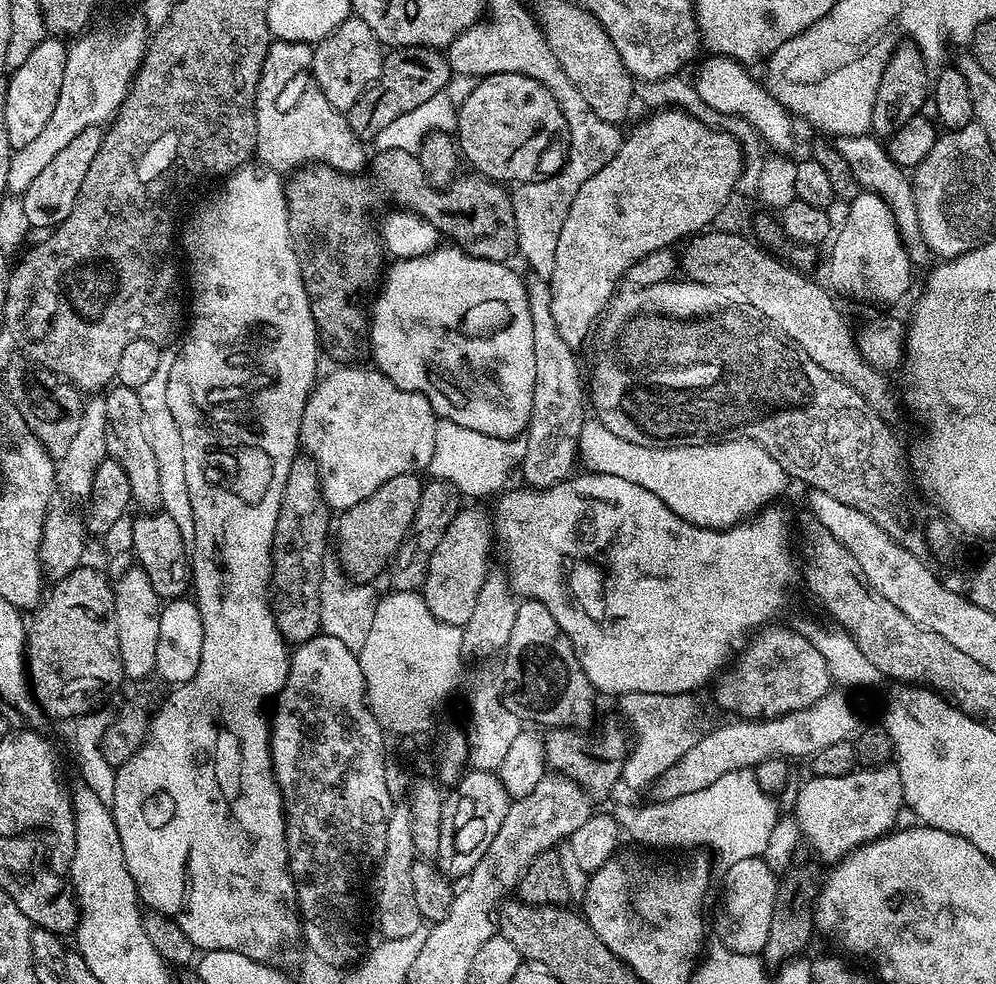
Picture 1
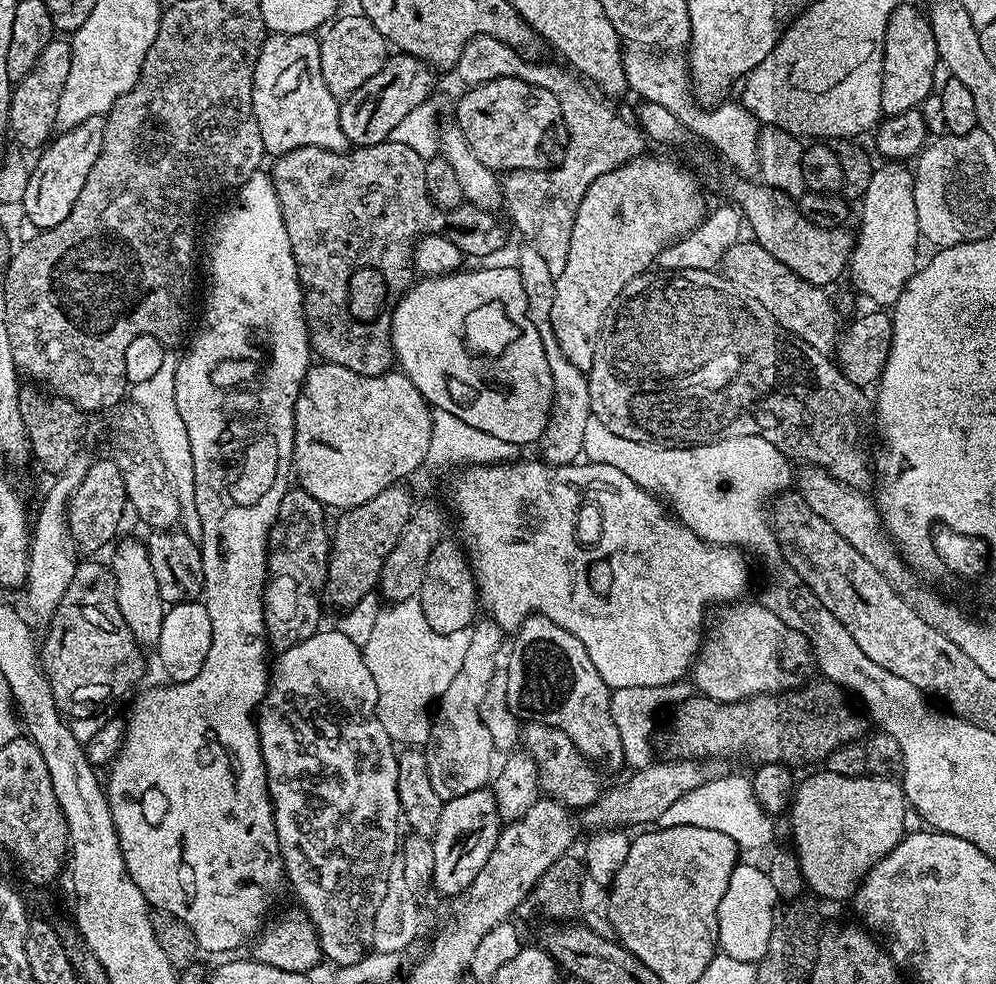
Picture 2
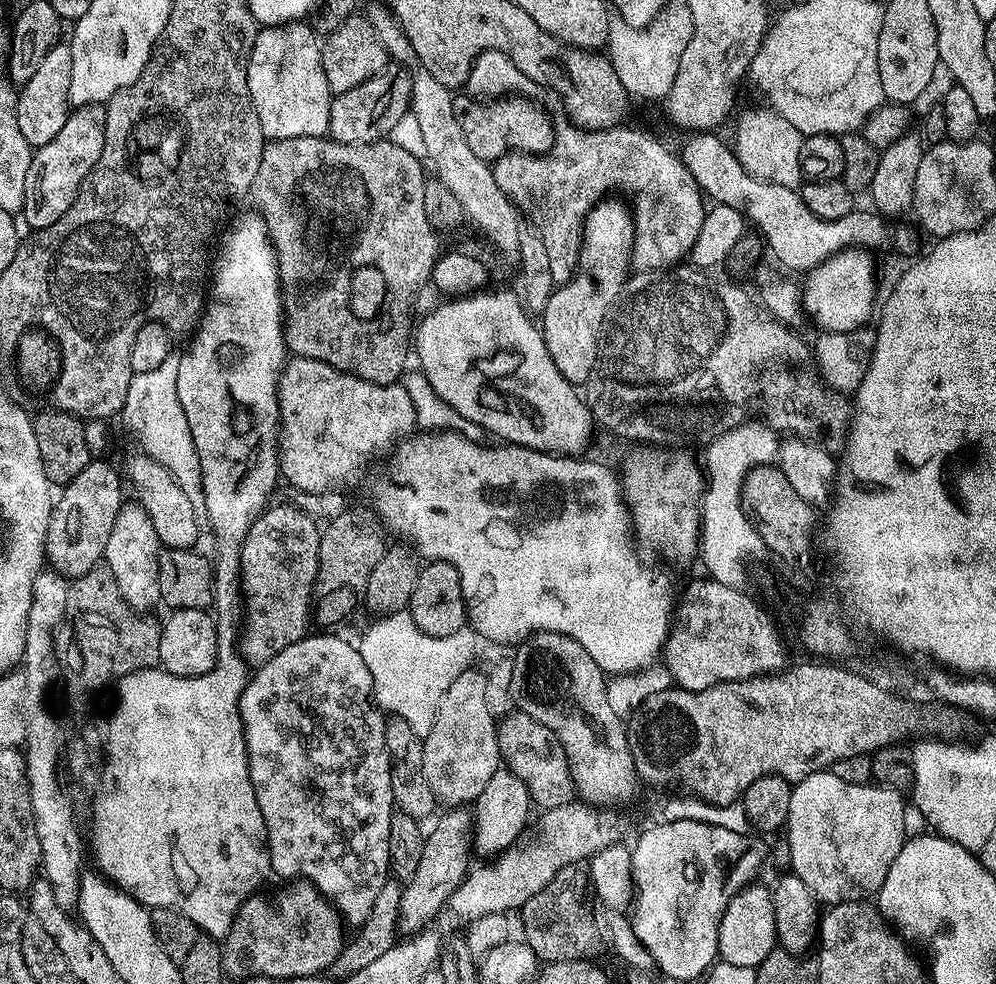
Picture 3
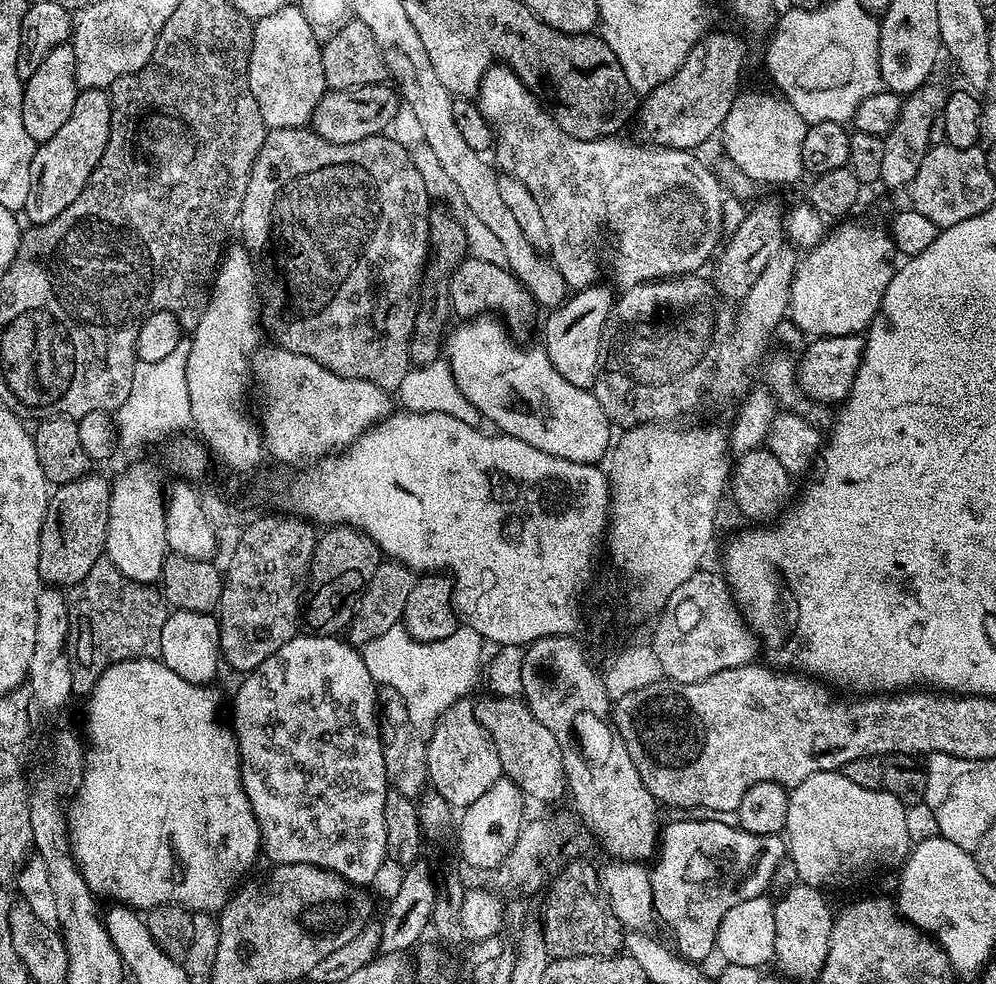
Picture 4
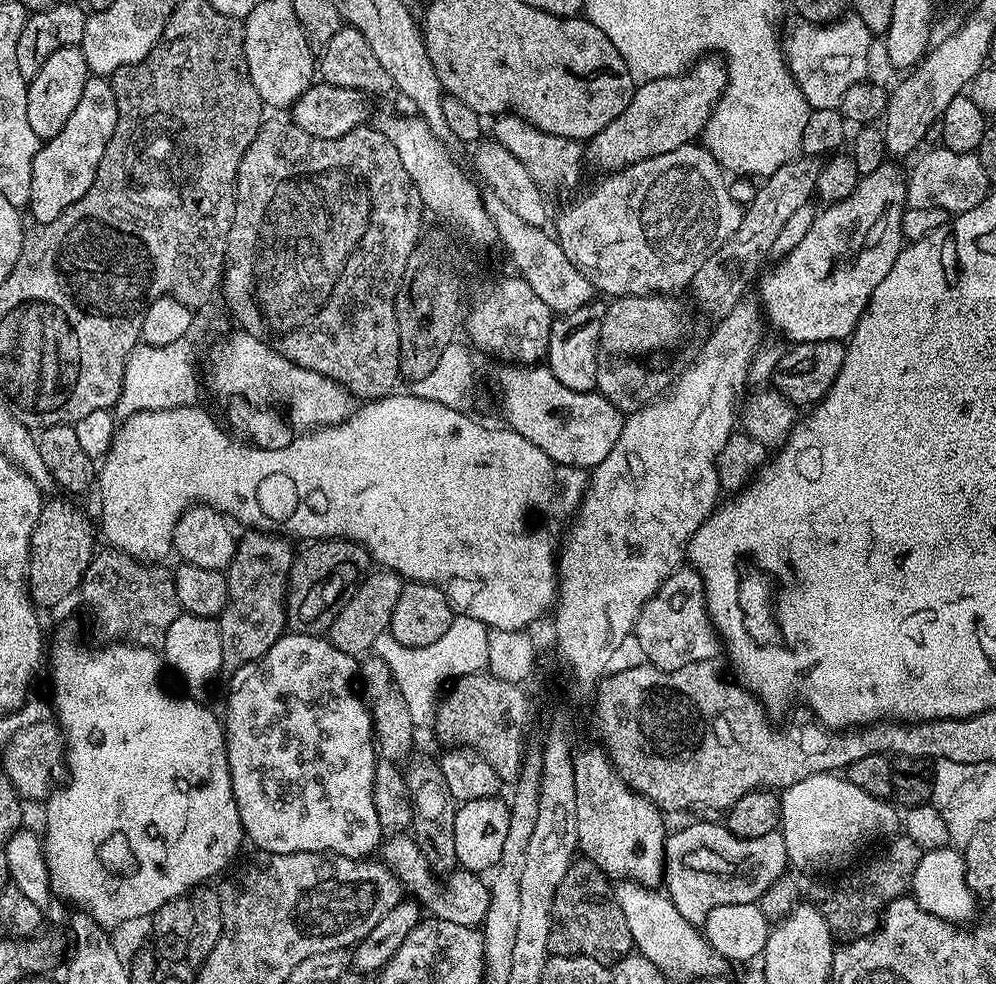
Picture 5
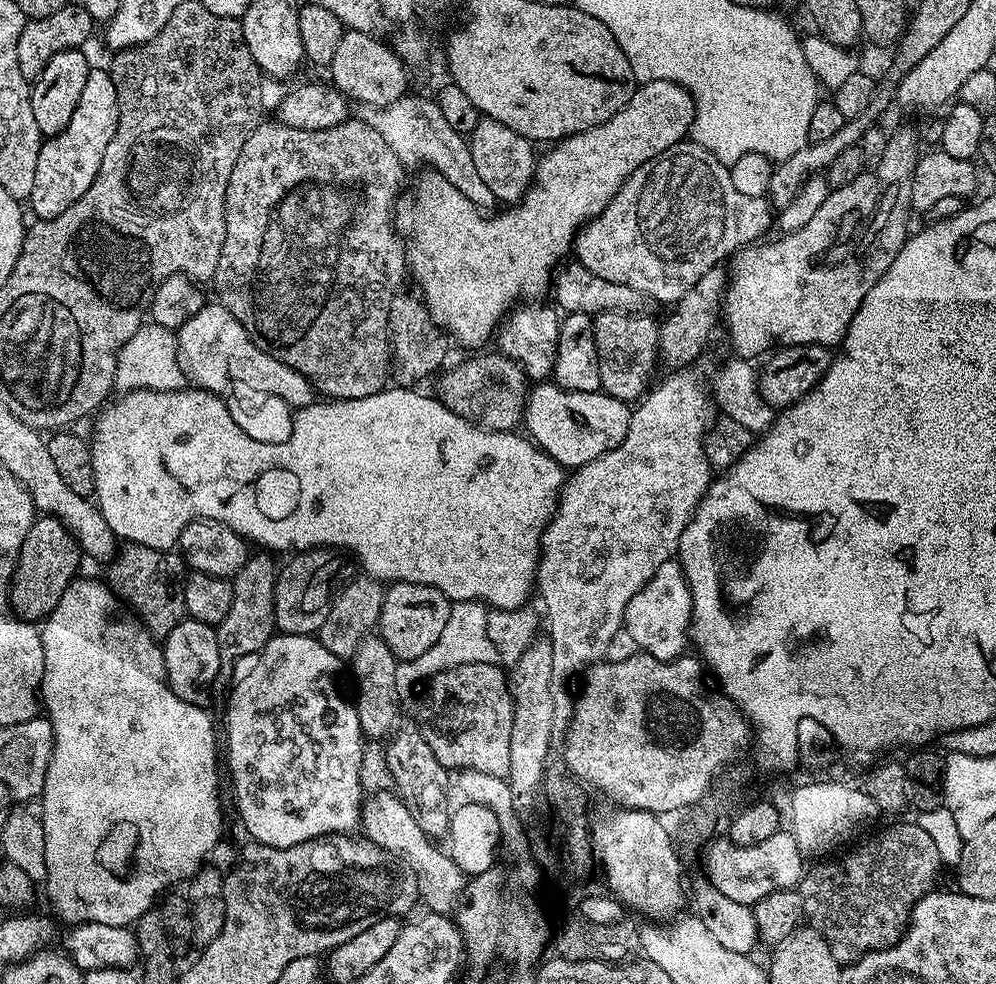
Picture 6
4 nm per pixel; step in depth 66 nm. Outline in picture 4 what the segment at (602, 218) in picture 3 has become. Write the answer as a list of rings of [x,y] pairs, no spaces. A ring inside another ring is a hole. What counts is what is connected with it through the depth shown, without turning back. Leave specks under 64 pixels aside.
[[[597,282],[587,288],[573,291],[558,308],[551,309],[544,320],[542,347],[550,358],[554,370],[579,388],[591,390],[596,384],[600,369],[600,343],[602,326],[606,326],[608,312],[612,308],[614,293]]]

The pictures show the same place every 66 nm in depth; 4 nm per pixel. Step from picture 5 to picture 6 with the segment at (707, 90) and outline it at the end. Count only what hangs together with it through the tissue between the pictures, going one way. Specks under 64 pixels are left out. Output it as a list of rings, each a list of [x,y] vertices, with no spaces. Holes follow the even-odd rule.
[[[645,80],[643,81],[643,83],[641,83],[639,87],[637,87],[636,92],[632,96],[632,101],[628,103],[628,105],[622,110],[618,110],[618,114],[614,114],[614,118],[610,118],[606,122],[602,122],[602,126],[594,126],[590,130],[582,130],[578,134],[574,134],[573,136],[568,136],[567,138],[565,138],[565,140],[559,141],[559,143],[557,143],[555,146],[549,147],[552,149],[550,149],[549,152],[545,154],[545,156],[541,155],[539,159],[537,159],[534,179],[532,181],[532,187],[529,188],[527,196],[525,196],[523,200],[511,206],[505,207],[503,209],[505,212],[500,212],[497,214],[497,216],[490,216],[494,214],[485,214],[483,211],[481,211],[481,209],[476,207],[476,204],[472,202],[470,198],[462,195],[462,193],[460,193],[458,189],[455,189],[454,186],[448,183],[448,181],[443,179],[443,177],[439,176],[437,173],[430,172],[428,173],[429,174],[428,176],[422,177],[421,180],[417,182],[416,189],[414,189],[412,192],[412,197],[410,197],[409,200],[405,202],[405,204],[403,201],[403,203],[399,205],[398,231],[404,241],[404,246],[406,249],[406,260],[407,260],[407,263],[410,265],[411,279],[412,279],[412,276],[414,279],[416,279],[416,284],[418,287],[420,287],[420,289],[418,289],[419,295],[422,297],[425,306],[430,310],[430,314],[434,318],[434,322],[436,323],[436,325],[439,326],[440,329],[443,330],[445,333],[447,333],[447,335],[451,337],[451,339],[455,341],[457,345],[463,346],[465,349],[472,348],[468,350],[480,350],[480,349],[483,349],[480,347],[482,347],[483,344],[486,343],[488,339],[490,339],[490,341],[493,339],[494,333],[497,331],[497,329],[499,329],[509,309],[511,309],[513,306],[519,305],[521,302],[539,301],[541,298],[544,298],[540,296],[546,295],[547,292],[549,295],[550,289],[553,287],[553,284],[554,284],[554,273],[557,271],[556,263],[558,263],[559,260],[562,259],[563,256],[567,254],[567,252],[569,255],[570,249],[573,247],[577,232],[579,232],[580,229],[583,228],[584,225],[587,224],[589,220],[593,220],[595,216],[600,216],[601,214],[603,214],[603,212],[606,210],[606,206],[618,194],[618,190],[620,189],[620,187],[623,186],[623,184],[625,184],[628,181],[628,179],[630,178],[630,174],[634,174],[634,170],[638,170],[640,167],[642,167],[642,165],[644,165],[647,160],[652,160],[658,154],[662,154],[666,150],[670,150],[675,144],[681,143],[681,141],[683,141],[685,137],[689,135],[689,133],[691,133],[692,123],[694,122],[695,113],[696,113],[696,103],[694,102],[694,98],[691,96],[691,94],[687,92],[686,89],[683,88],[683,86],[681,86],[681,84],[675,84],[673,80]]]

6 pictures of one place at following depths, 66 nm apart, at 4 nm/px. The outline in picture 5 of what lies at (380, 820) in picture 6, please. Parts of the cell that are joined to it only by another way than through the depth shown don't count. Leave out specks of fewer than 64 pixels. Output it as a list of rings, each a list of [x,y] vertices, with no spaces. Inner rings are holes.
[[[392,834],[383,841],[382,853],[384,852],[383,863],[393,868],[395,879],[399,880],[405,889],[408,888],[417,901],[423,902],[433,917],[445,920],[446,922],[458,922],[469,926],[476,926],[483,921],[490,906],[490,894],[486,886],[480,881],[480,876],[474,872],[453,870],[441,879],[430,867],[428,859],[422,854],[415,839],[408,834]]]

